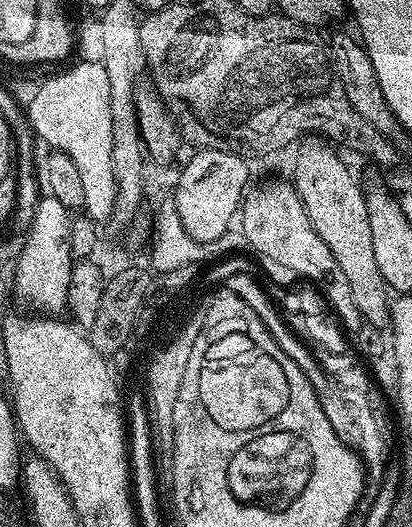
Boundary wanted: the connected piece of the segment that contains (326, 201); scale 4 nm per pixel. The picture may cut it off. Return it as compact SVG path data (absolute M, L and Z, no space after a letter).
M305 138L296 145L297 157L293 160L293 189L303 202L303 210L307 218L311 218L311 226L315 226L315 234L327 242L327 250L335 254L335 262L339 262L339 270L343 270L343 278L347 278L347 286L351 286L351 298L355 298L355 306L359 310L362 321L377 329L384 329L389 322L390 289L383 282L383 274L379 274L379 265L375 262L375 253L371 243L371 225L367 219L365 192L357 185L349 168L337 157L338 149L332 143L321 138Z

